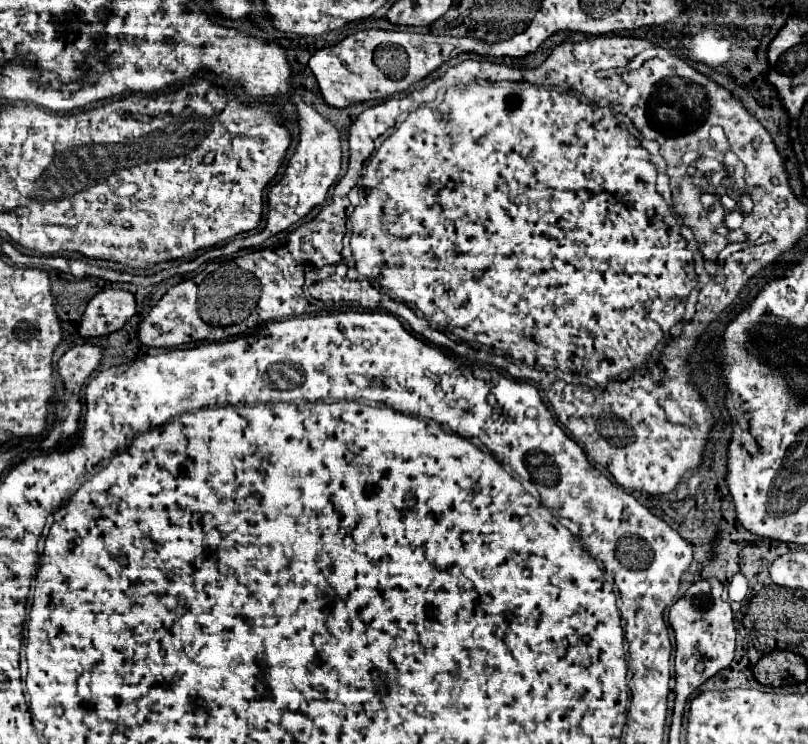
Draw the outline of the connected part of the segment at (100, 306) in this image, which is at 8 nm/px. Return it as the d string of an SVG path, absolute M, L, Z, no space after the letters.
M110 287L98 293L86 307L80 321L82 337L100 337L122 329L122 325L136 313L134 295L126 289Z

